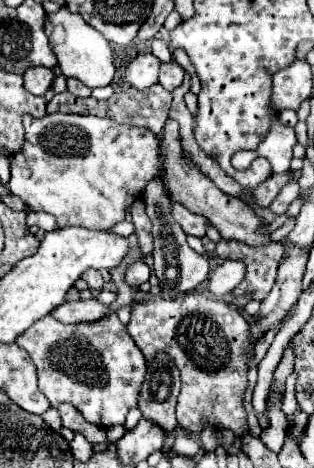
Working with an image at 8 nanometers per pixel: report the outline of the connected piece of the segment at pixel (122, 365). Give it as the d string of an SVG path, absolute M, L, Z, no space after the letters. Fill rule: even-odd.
M114 312L110 318L104 318L104 322L96 322L94 334L92 330L76 332L76 328L78 326L64 326L48 314L28 328L16 340L16 344L26 350L34 362L38 372L38 388L50 400L52 408L66 402L72 404L84 416L84 420L96 426L120 426L124 424L128 410L138 406L138 394L146 374L146 358L126 334L126 328L120 324ZM82 346L86 346L86 360L80 356L76 358L76 348L80 354Z

